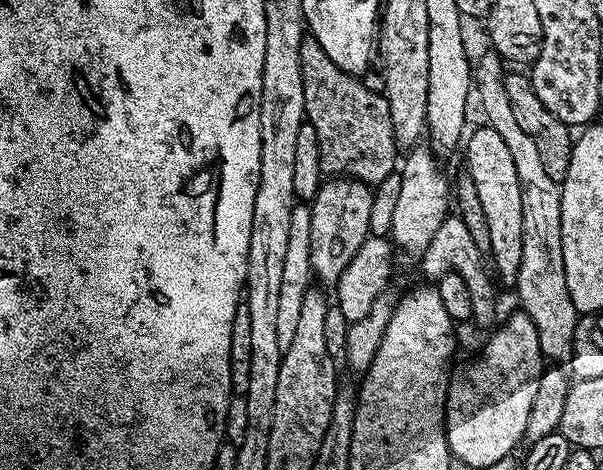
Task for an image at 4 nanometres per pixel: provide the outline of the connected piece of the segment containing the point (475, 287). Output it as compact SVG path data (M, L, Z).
M450 214L443 221L443 225L439 225L439 233L435 233L435 237L431 237L431 245L424 255L420 256L419 263L421 263L422 269L433 277L452 273L466 282L467 290L471 295L471 306L474 310L472 322L476 323L478 327L489 329L498 322L497 291L493 288L494 276L490 272L490 276L485 272L486 260L479 253L479 249L475 247L473 238L467 233L467 228L458 214Z

